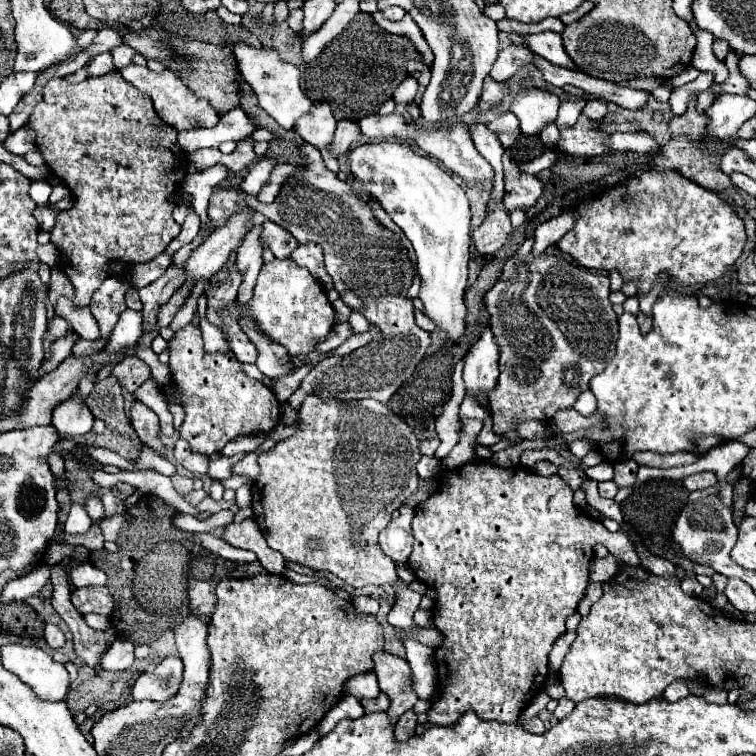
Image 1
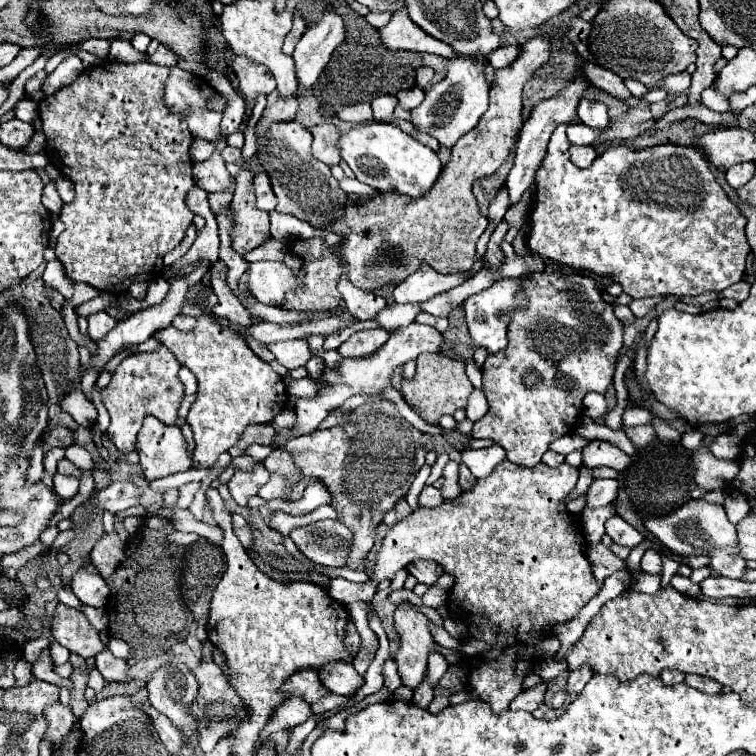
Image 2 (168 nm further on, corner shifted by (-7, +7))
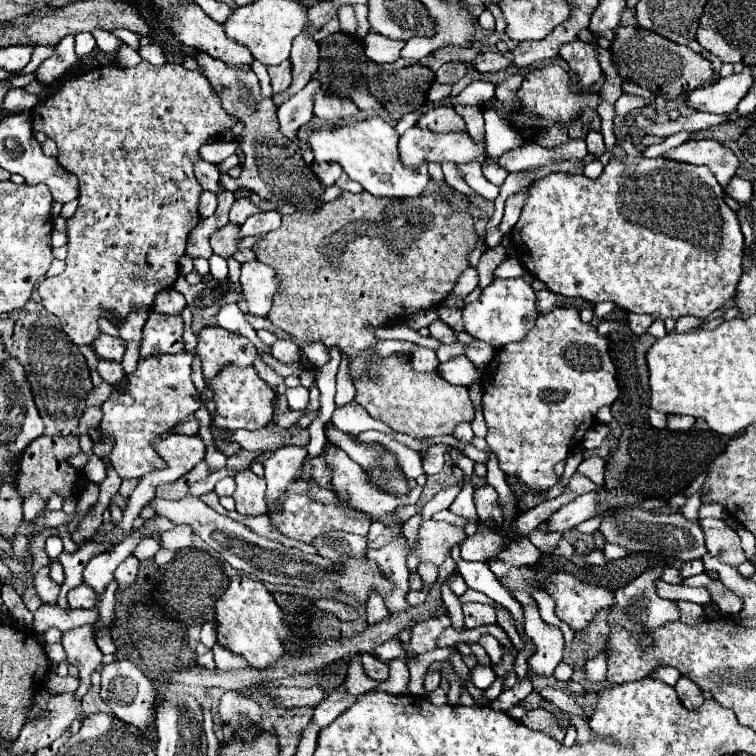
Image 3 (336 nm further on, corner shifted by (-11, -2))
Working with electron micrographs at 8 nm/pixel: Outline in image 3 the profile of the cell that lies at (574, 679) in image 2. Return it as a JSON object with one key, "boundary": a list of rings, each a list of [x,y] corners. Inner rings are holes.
{"boundary":[[[599,653],[591,661],[587,661],[585,679],[589,679],[591,683],[601,683],[605,679],[605,671],[607,671],[607,661],[605,659],[607,659],[605,653]]]}

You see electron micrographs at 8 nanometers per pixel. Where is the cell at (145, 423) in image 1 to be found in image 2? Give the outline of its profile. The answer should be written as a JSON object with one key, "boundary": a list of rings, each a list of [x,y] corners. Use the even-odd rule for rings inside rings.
{"boundary":[[[147,416],[139,430],[137,452],[147,482],[189,470],[193,466],[193,458],[179,426],[167,426],[153,416]]]}

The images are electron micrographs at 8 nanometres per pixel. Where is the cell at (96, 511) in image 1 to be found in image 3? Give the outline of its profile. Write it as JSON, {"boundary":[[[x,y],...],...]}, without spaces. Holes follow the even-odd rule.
{"boundary":[[[113,661],[111,665],[105,665],[101,671],[101,697],[109,703],[113,709],[113,715],[129,725],[139,727],[143,733],[147,733],[151,739],[157,739],[155,729],[155,699],[157,691],[149,677],[143,675],[131,661]]]}

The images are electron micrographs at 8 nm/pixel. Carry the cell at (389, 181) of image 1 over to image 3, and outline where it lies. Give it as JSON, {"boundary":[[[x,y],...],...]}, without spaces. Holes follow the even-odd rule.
{"boundary":[[[381,117],[367,119],[363,123],[355,123],[347,127],[333,127],[333,129],[321,127],[309,135],[309,147],[313,149],[317,161],[337,161],[343,167],[343,171],[353,181],[361,183],[363,189],[369,191],[371,195],[417,197],[431,181],[427,163],[421,163],[417,167],[405,167],[399,159],[397,143],[399,143],[399,135]]]}

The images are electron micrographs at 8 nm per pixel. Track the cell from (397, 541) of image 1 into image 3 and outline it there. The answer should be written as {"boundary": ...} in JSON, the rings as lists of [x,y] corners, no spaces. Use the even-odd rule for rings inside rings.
{"boundary":[[[355,653],[349,661],[349,669],[347,669],[347,689],[351,695],[361,695],[361,693],[367,693],[371,691],[373,687],[377,687],[379,681],[371,681],[361,665],[361,655]]]}

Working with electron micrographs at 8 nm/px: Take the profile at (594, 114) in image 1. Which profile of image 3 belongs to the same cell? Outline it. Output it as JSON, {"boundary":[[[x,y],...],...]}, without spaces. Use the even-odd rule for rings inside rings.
{"boundary":[[[591,129],[589,133],[587,133],[587,149],[589,149],[589,153],[593,153],[593,155],[603,155],[605,153],[605,143],[603,143],[603,135],[599,133],[599,131],[595,131],[595,129]]]}

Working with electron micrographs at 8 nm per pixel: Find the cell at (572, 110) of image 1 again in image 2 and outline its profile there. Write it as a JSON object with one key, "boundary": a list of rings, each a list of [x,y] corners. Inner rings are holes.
{"boundary":[[[567,124],[555,128],[549,154],[535,176],[537,192],[529,214],[531,228],[527,232],[527,246],[543,262],[551,260],[601,278],[609,276],[635,300],[659,294],[699,296],[705,292],[721,292],[743,278],[745,260],[751,252],[745,236],[747,218],[731,204],[725,190],[717,184],[709,162],[697,148],[677,144],[643,150],[611,146],[589,168],[581,170],[569,160],[565,130]]]}

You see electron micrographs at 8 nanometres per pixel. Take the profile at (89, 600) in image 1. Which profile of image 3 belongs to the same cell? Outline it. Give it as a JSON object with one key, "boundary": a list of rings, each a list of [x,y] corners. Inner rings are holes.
{"boundary":[[[81,583],[69,591],[67,601],[71,609],[93,609],[97,605],[97,593],[87,583]]]}

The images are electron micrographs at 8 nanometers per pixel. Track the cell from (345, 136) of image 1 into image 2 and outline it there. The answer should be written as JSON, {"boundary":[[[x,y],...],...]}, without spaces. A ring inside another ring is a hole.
{"boundary":[[[319,124],[311,128],[311,134],[313,134],[313,146],[311,146],[313,156],[325,162],[327,166],[339,164],[339,148],[337,148],[339,130],[333,124]]]}

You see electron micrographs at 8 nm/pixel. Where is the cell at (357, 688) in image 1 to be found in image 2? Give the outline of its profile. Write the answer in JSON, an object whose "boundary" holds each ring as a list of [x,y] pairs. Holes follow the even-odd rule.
{"boundary":[[[335,662],[327,664],[327,668],[319,670],[319,680],[329,692],[347,696],[353,690],[359,690],[363,686],[363,676],[355,672],[355,668],[347,662]]]}

